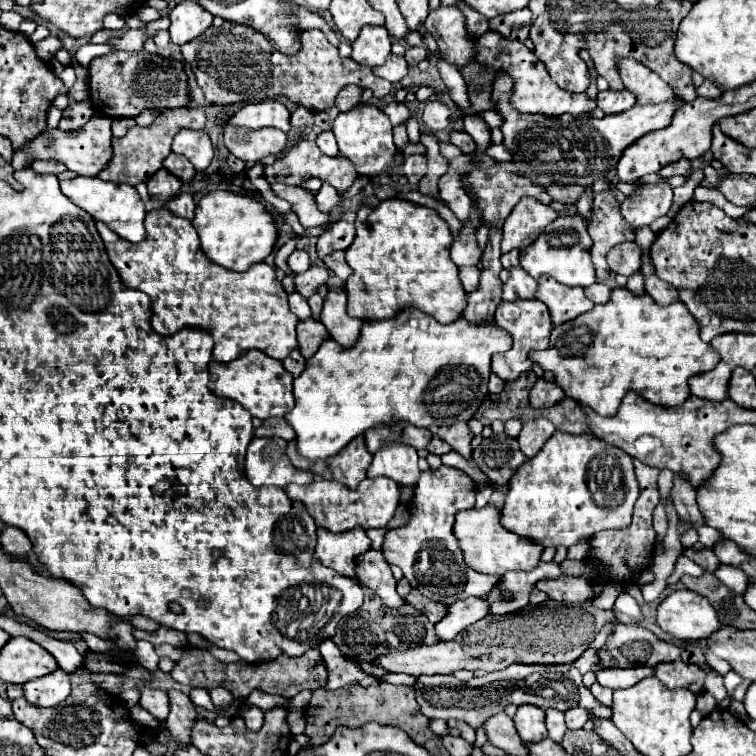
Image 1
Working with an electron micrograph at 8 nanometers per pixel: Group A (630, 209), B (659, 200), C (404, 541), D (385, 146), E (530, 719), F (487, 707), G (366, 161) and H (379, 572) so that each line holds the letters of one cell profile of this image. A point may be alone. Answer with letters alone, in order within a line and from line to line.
A B
C
D G
E
F
H

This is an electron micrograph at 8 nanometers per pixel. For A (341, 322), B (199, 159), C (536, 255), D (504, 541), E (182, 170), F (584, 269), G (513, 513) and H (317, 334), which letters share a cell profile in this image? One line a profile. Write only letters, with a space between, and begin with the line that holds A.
A
B
C F
D
E
G
H

